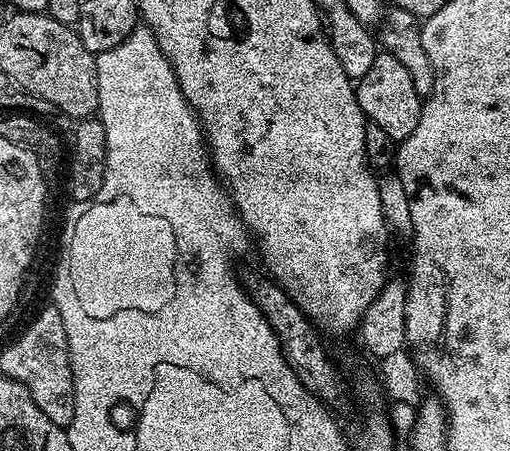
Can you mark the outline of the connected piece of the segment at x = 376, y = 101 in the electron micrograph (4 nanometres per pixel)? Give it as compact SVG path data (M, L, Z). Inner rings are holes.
M385 50L379 51L372 66L356 84L356 103L362 107L362 115L369 123L380 126L391 141L401 142L414 135L418 121L423 119L423 97L419 96L408 70Z

